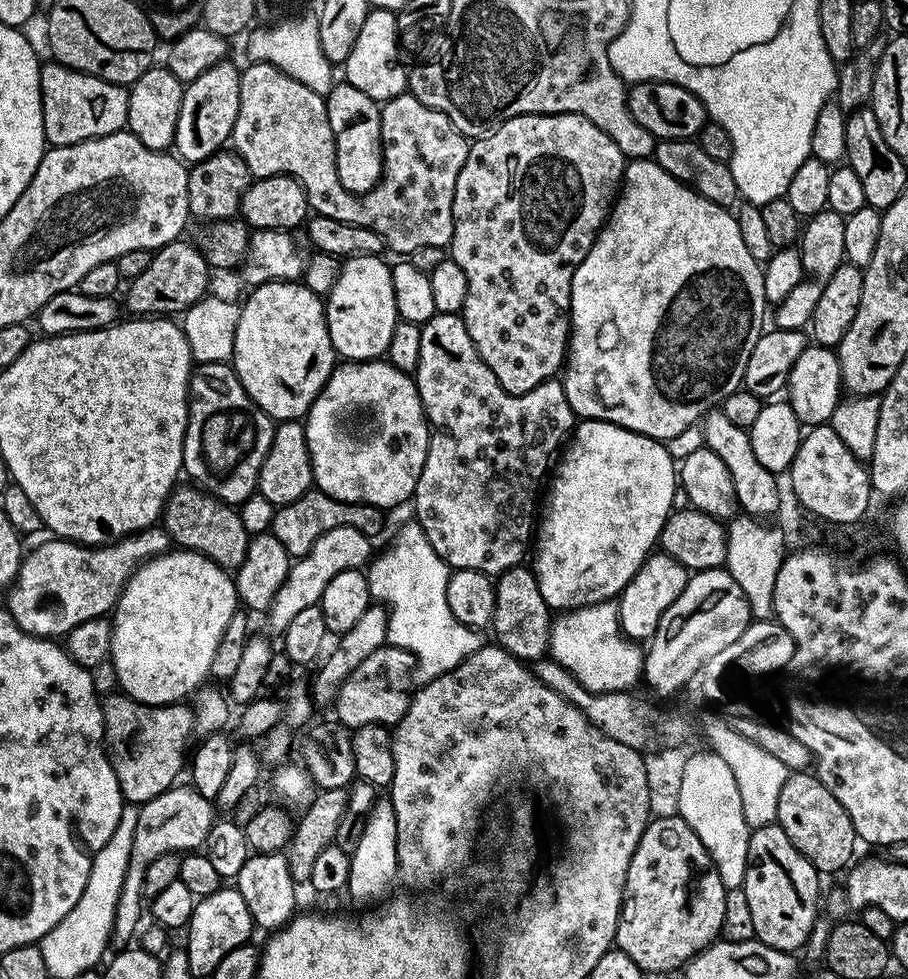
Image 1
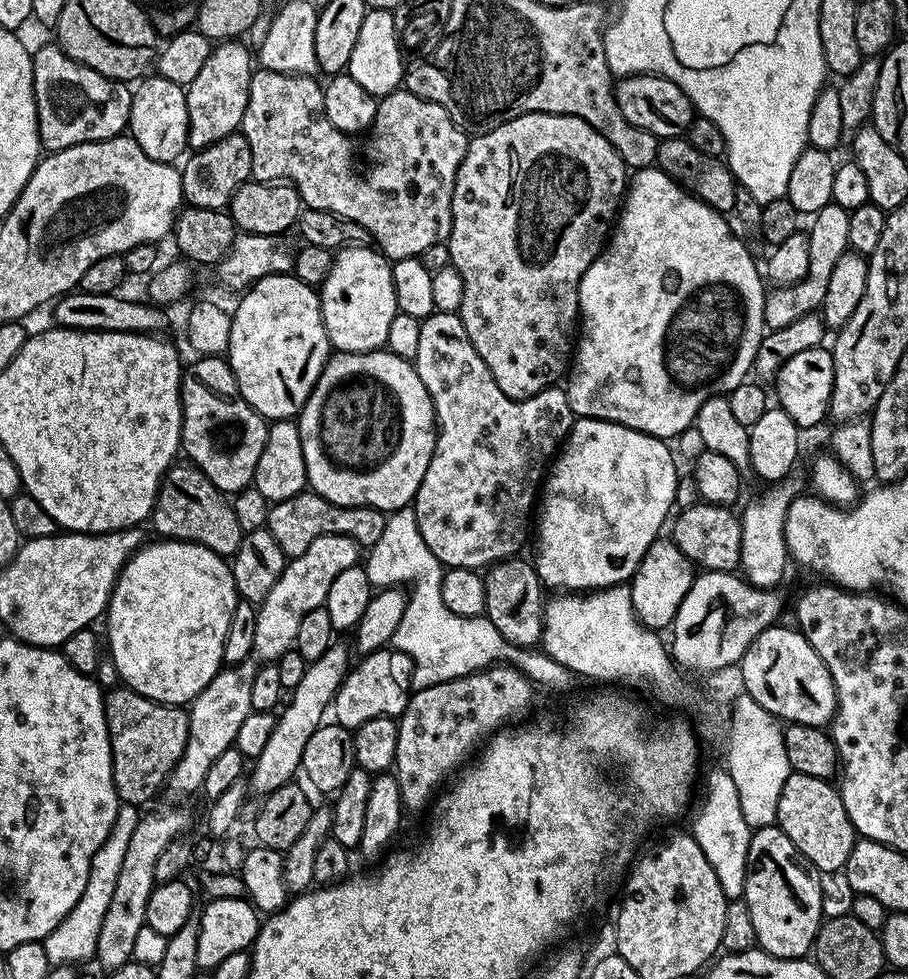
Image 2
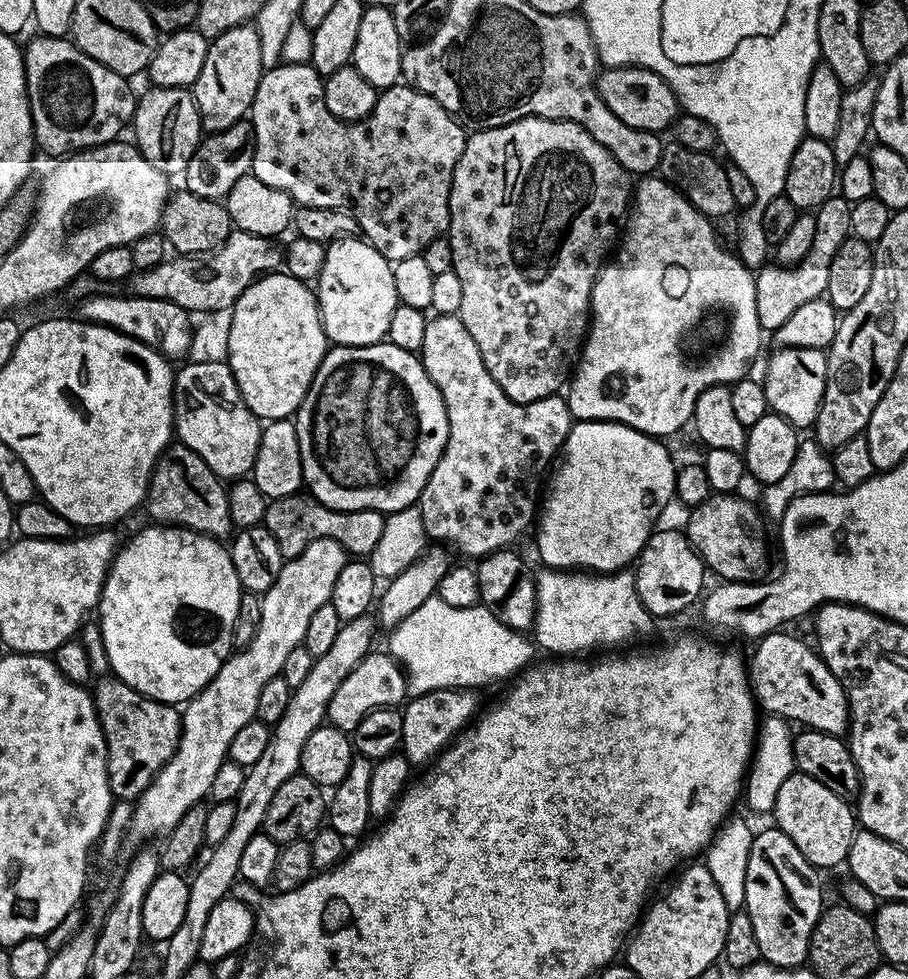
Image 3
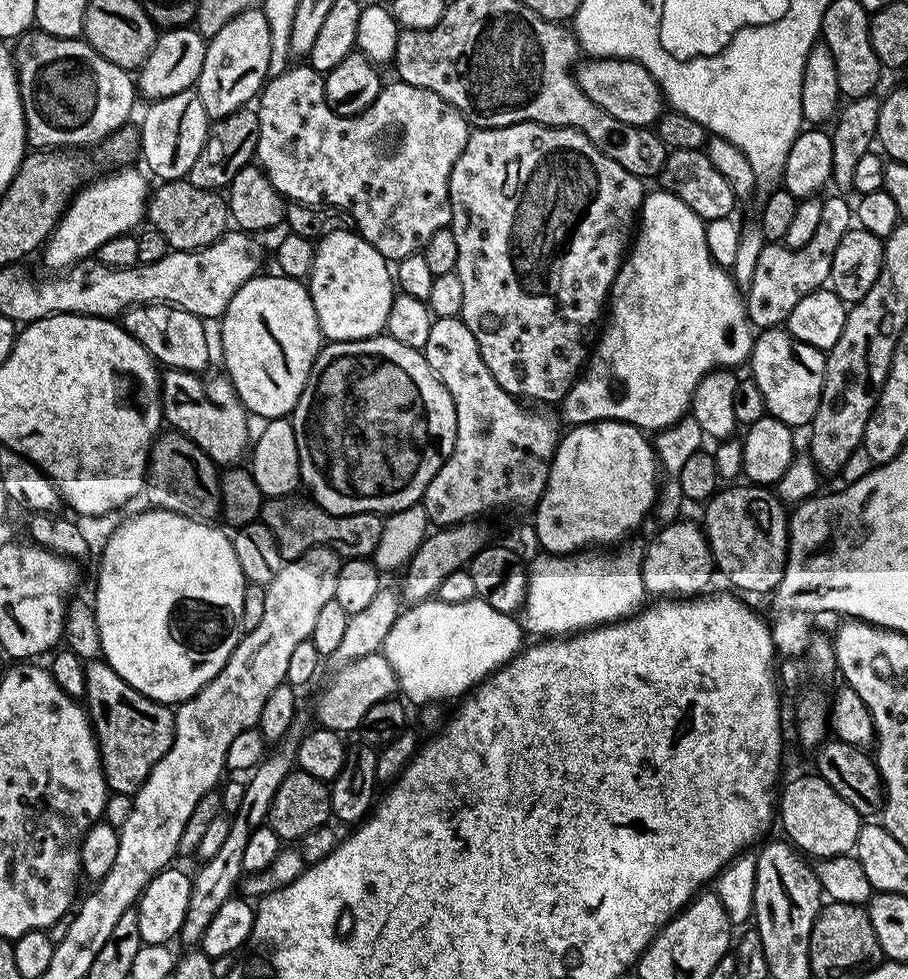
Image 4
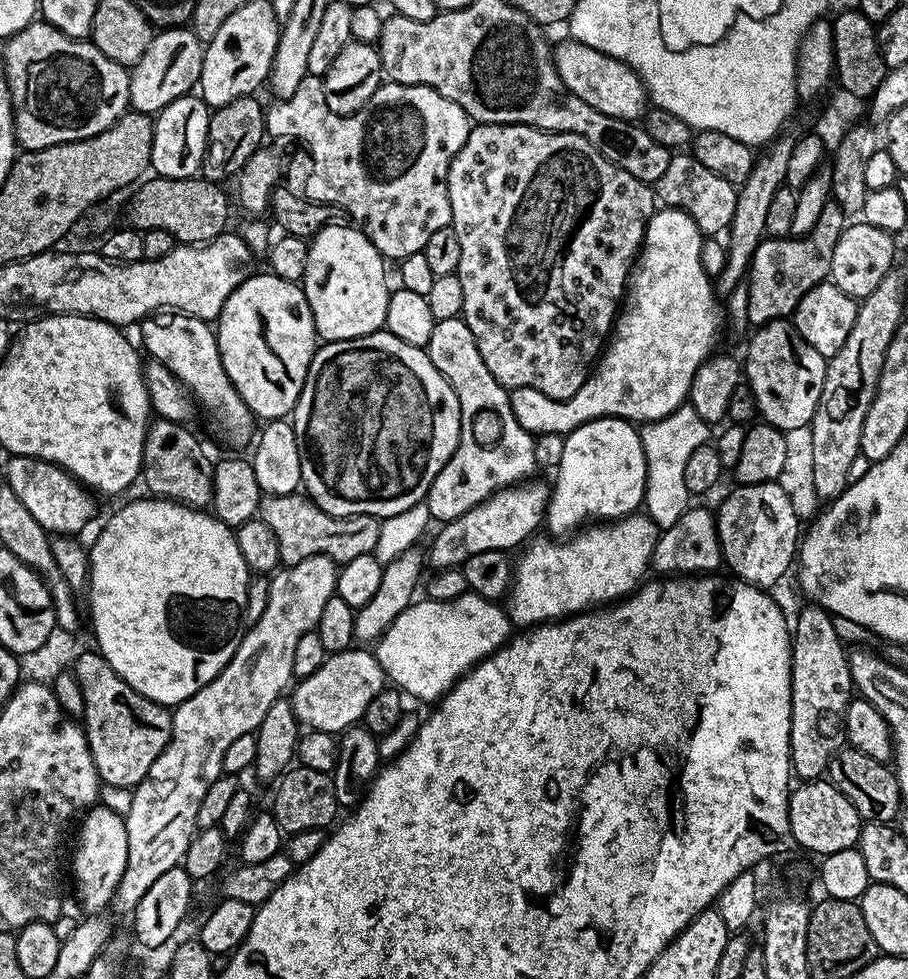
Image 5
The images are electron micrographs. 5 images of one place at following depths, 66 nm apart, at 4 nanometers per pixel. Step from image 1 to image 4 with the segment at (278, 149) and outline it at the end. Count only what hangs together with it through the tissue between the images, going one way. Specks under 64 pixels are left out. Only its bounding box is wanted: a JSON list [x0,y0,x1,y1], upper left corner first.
[254,66,470,262]

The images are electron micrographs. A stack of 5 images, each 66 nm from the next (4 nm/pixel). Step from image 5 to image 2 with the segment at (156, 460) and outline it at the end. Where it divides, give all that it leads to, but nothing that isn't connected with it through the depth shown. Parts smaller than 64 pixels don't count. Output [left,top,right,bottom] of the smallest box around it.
[150,462,244,558]

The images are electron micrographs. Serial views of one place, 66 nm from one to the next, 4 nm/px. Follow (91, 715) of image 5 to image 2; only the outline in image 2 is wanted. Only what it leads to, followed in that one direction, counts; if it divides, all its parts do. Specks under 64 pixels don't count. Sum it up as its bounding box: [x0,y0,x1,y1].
[104,686,188,806]

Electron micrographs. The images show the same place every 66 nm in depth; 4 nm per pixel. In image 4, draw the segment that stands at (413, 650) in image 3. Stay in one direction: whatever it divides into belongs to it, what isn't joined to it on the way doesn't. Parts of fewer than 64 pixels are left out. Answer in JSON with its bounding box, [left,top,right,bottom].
[382,597,524,706]

